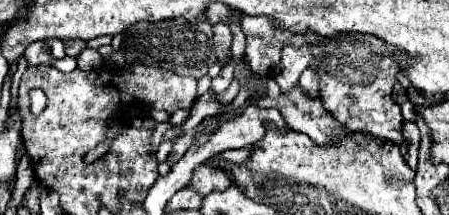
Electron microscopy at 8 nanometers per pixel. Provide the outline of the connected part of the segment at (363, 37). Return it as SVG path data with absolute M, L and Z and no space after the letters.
M341 32L311 46L293 48L287 44L281 48L281 62L273 70L273 78L283 92L289 92L299 84L299 76L308 66L319 70L321 100L325 110L329 110L351 132L369 132L377 138L391 140L403 148L403 154L407 154L401 108L393 100L393 84L397 82L401 64L383 40L369 34Z

